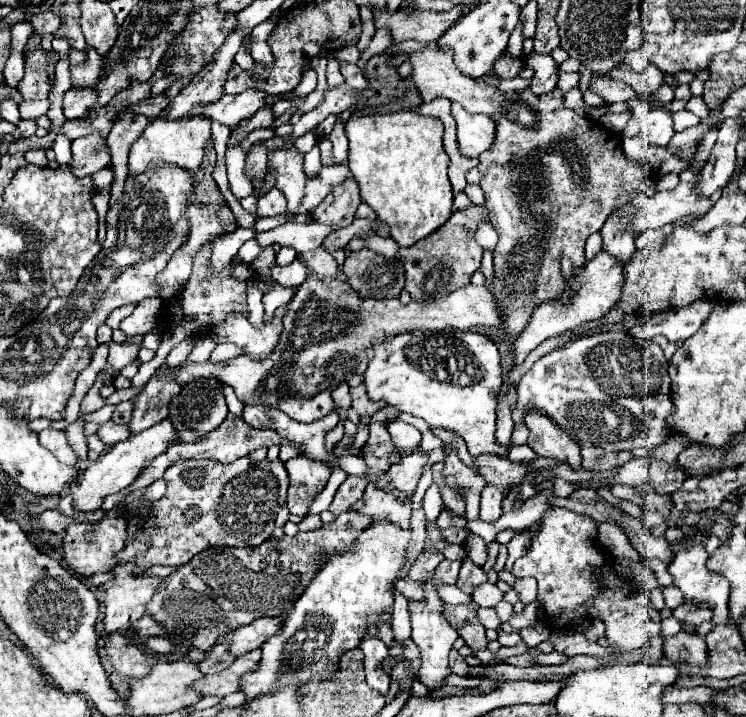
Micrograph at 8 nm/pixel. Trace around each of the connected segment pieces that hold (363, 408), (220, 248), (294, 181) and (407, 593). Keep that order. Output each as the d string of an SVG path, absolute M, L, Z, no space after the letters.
M358 385L354 389L350 389L350 395L352 395L352 407L356 409L356 413L362 417L362 415L374 415L376 411L380 411L384 407L382 401L372 401L366 393L366 387L364 385Z
M252 225L248 229L238 227L234 233L228 233L228 235L220 237L220 239L216 239L214 245L212 245L212 267L216 271L220 271L222 267L226 267L232 261L232 257L238 253L238 249L246 241L254 239L254 235L256 235L256 227Z
M284 141L284 147L268 151L268 163L270 169L276 173L276 187L286 195L288 199L288 213L296 213L302 197L304 197L304 155L290 143Z
M408 577L398 579L398 581L396 581L396 589L398 589L400 593L404 593L404 597L406 597L408 601L412 601L412 599L422 599L422 585L420 585L418 581L408 579Z

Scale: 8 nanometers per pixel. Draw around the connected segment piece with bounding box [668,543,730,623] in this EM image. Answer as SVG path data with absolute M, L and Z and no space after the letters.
M690 543L690 545L684 545L676 553L668 571L674 577L674 585L684 593L688 603L702 603L702 605L714 609L714 621L716 623L726 623L728 621L728 593L730 593L728 579L724 579L718 573L708 571L706 561L708 561L708 553L706 553L704 545L702 543Z

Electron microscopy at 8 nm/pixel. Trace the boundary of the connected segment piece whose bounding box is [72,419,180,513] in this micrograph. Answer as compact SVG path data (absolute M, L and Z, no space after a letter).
M164 419L162 423L158 423L158 425L154 425L154 427L146 429L146 431L142 431L142 433L138 433L138 435L132 435L128 441L122 441L122 443L112 445L110 451L106 451L104 455L100 455L100 457L96 459L96 463L92 463L92 465L84 471L84 475L82 475L80 481L72 483L72 485L74 485L74 505L76 505L80 511L84 511L84 513L100 509L102 503L104 503L104 499L106 499L108 495L118 493L118 491L126 489L130 483L134 483L134 479L142 473L142 469L148 467L148 463L150 463L154 457L166 453L168 447L170 447L170 445L176 445L176 443L180 443L180 441L178 441L178 433L176 433L172 421L170 421L170 419Z

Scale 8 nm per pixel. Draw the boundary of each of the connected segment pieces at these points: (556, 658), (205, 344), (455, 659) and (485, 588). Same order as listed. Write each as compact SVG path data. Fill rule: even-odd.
M552 651L552 653L538 653L538 655L534 657L534 665L560 665L560 663L564 663L566 659L568 659L566 655L556 653L556 651Z
M209 336L206 338L202 338L201 341L199 341L199 343L192 350L186 361L190 361L193 363L206 361L209 359L210 354L215 347L216 342L212 338L210 338Z
M452 649L452 651L450 651L448 661L450 661L450 669L452 669L452 673L462 675L462 677L466 677L466 675L468 675L468 665L466 665L464 657L462 657L456 649Z
M482 583L480 587L476 587L472 599L474 599L480 607L496 607L496 603L502 599L502 593L500 593L500 589L498 589L496 585L492 585L492 583Z

